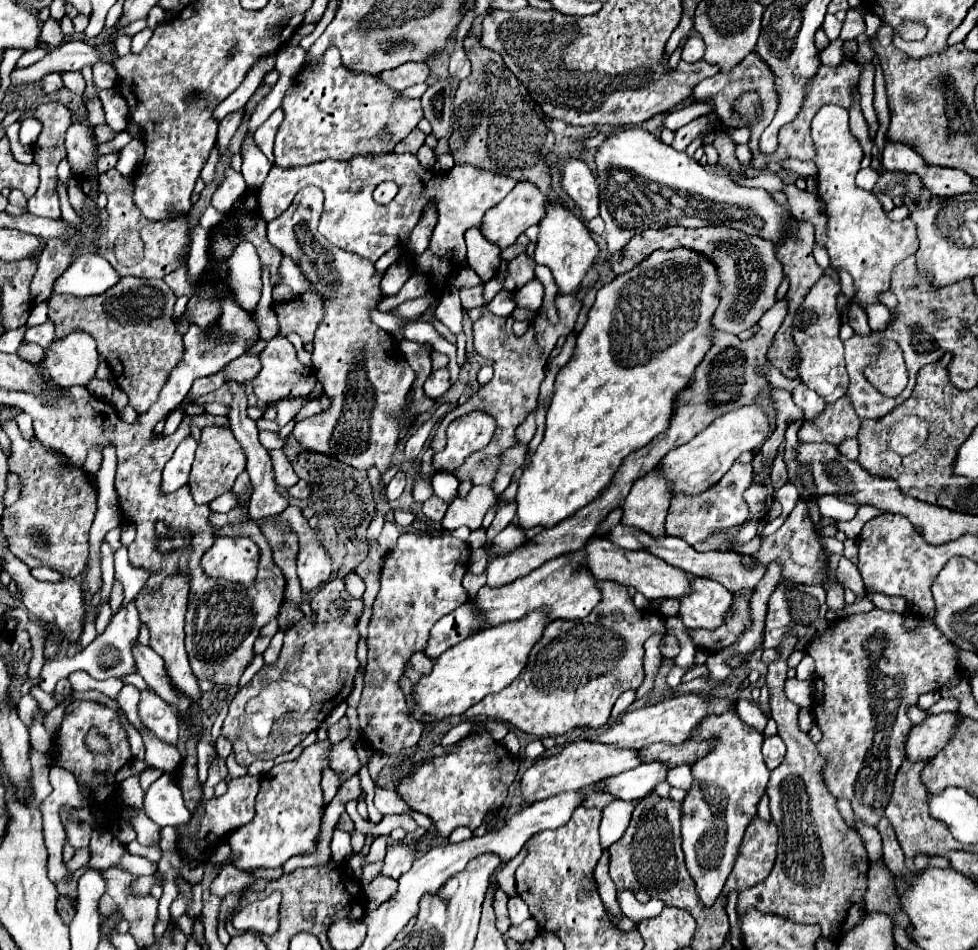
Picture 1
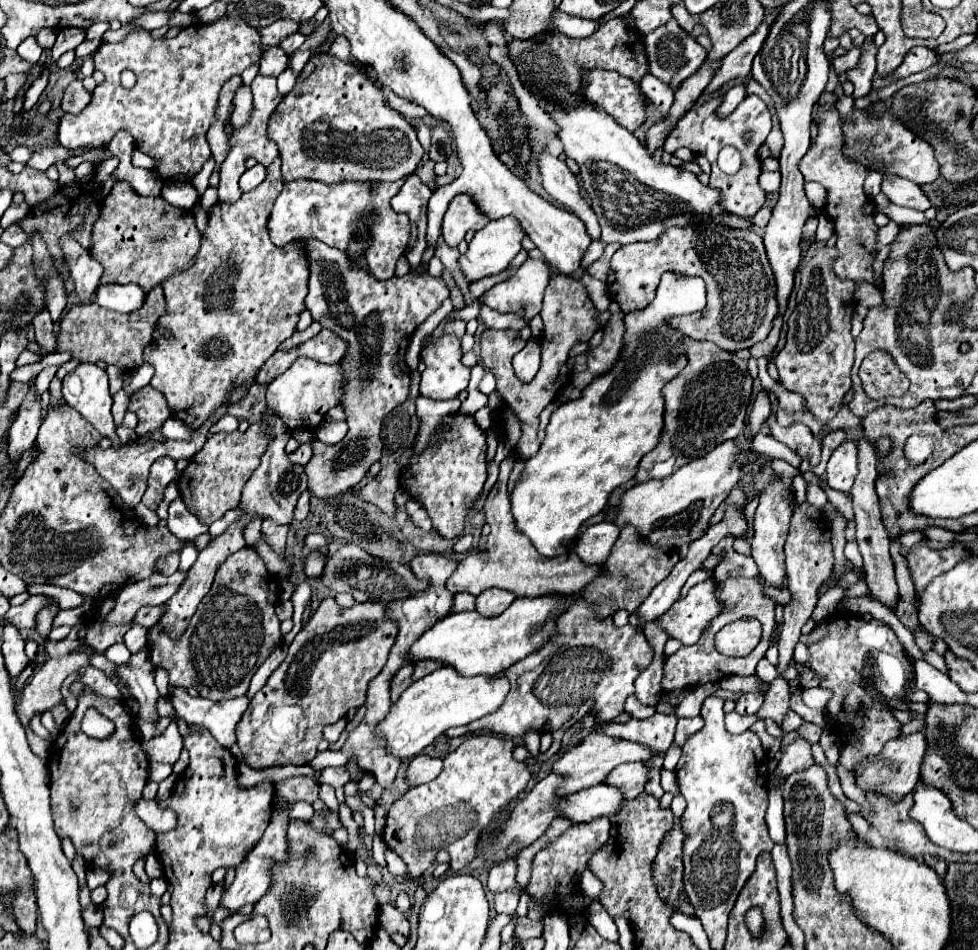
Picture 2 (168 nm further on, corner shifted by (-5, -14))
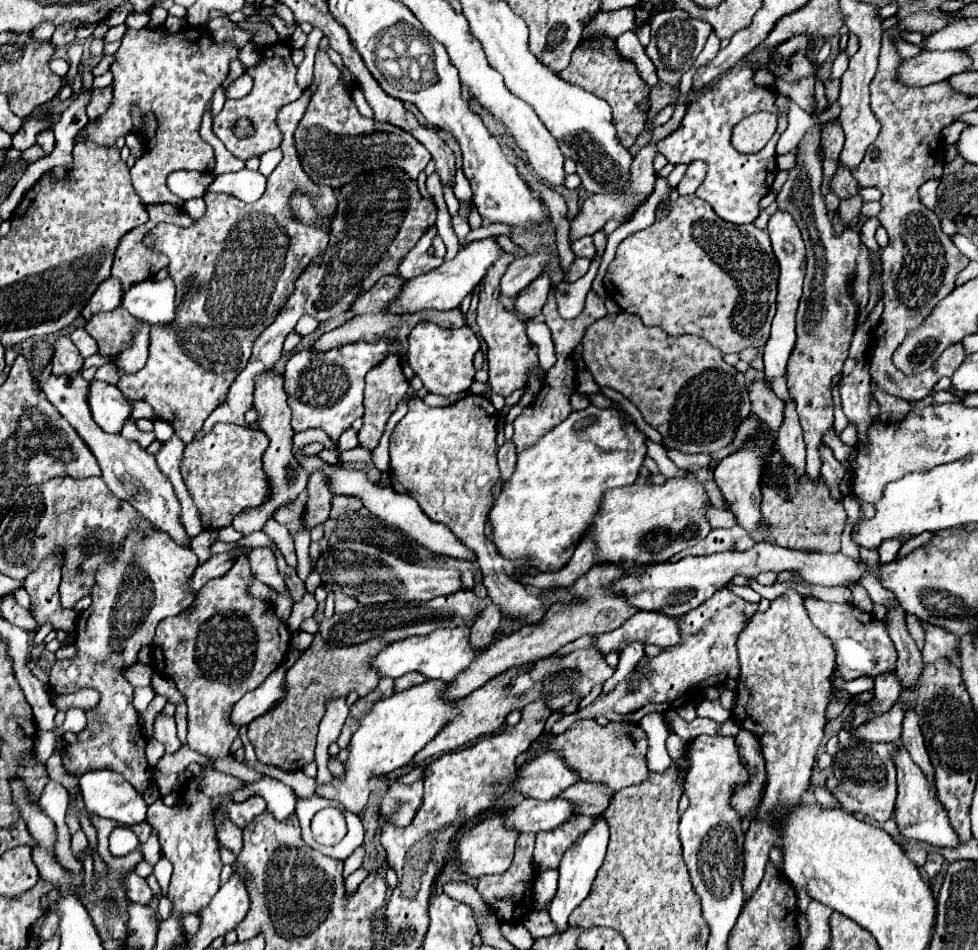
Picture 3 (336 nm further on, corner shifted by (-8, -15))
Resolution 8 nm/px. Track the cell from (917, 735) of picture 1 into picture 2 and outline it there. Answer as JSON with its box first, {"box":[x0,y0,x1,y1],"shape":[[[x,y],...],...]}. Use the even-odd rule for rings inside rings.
{"box":[857,733,927,801],"shape":[[[911,733],[911,735],[897,737],[885,745],[885,749],[881,751],[881,755],[877,755],[877,759],[869,759],[857,765],[857,785],[867,793],[877,789],[879,793],[889,795],[893,801],[899,801],[909,791],[913,791],[913,787],[917,785],[921,777],[921,763],[923,763],[925,751],[927,751],[927,743],[925,743],[923,733]]]}

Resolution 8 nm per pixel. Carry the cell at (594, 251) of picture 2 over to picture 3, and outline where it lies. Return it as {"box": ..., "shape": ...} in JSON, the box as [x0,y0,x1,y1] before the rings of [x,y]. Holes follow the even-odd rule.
{"box":[566,258,590,282],"shape":[[[574,258],[574,262],[568,268],[568,280],[566,282],[576,282],[578,278],[582,278],[588,272],[590,260],[588,258]]]}

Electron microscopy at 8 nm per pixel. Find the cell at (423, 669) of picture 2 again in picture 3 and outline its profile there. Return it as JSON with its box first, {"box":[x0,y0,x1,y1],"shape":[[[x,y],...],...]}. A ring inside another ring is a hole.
{"box":[394,672,422,692],"shape":[[[410,672],[410,674],[404,674],[404,676],[400,676],[400,678],[394,680],[394,690],[402,692],[402,690],[408,690],[412,686],[418,686],[420,682],[422,682],[422,674]]]}

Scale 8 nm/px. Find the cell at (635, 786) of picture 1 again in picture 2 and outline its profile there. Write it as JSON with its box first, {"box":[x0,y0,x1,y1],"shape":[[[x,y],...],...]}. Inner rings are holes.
{"box":[561,783,625,823],"shape":[[[601,783],[597,787],[589,787],[585,791],[569,795],[569,799],[561,801],[561,817],[571,819],[573,823],[585,823],[597,817],[615,815],[625,805],[625,793],[613,785]]]}

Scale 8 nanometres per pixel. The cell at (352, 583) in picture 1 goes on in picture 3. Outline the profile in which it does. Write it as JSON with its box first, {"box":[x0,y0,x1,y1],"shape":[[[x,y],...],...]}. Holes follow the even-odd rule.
{"box":[334,592,358,612],"shape":[[[336,592],[334,600],[336,600],[336,612],[346,612],[346,610],[350,612],[350,610],[354,610],[358,606],[358,602],[352,596],[344,594],[344,592]]]}

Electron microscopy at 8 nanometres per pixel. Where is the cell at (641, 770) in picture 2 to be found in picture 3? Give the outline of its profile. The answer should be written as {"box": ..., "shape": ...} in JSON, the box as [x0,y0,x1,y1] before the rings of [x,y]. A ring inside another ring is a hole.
{"box":[560,782,612,816],"shape":[[[576,782],[572,788],[566,788],[560,798],[572,800],[572,804],[580,804],[580,814],[588,812],[588,816],[598,816],[606,810],[610,804],[612,794],[606,790],[604,784],[592,784],[592,782]]]}

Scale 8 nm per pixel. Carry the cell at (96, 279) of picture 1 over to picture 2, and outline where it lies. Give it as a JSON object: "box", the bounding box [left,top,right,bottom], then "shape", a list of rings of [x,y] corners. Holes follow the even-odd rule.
{"box":[95,285,145,313],"shape":[[[99,285],[95,291],[95,303],[99,307],[117,311],[117,313],[129,313],[143,305],[145,291],[139,285]]]}

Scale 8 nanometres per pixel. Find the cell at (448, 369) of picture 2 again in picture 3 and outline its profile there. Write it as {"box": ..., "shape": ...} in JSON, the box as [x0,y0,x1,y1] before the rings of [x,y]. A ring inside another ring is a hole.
{"box":[408,322,480,396],"shape":[[[418,322],[408,334],[408,366],[424,382],[424,388],[432,394],[450,396],[462,394],[474,380],[474,354],[480,342],[470,328],[440,328],[432,322]]]}

